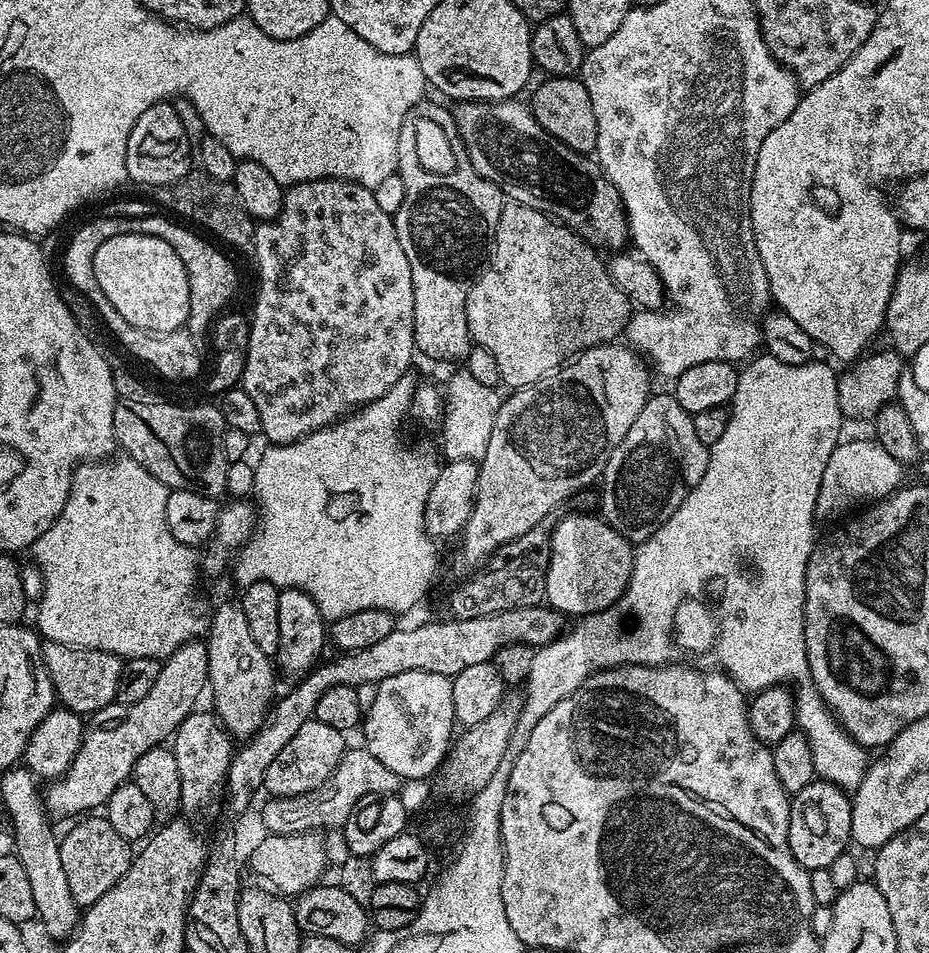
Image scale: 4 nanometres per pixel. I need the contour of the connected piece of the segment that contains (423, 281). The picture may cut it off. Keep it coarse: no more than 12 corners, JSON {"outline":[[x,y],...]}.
{"outline":[[452,112],[398,134],[394,219],[416,352],[464,362],[468,291],[506,197]]}

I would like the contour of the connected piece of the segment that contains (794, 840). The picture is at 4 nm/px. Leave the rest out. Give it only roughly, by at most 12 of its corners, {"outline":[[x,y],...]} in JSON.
{"outline":[[819,778],[788,806],[790,854],[828,868],[852,839],[849,793]]}

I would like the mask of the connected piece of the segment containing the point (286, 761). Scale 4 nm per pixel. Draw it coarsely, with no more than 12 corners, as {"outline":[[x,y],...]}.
{"outline":[[314,718],[266,766],[269,797],[306,794],[334,774],[345,733]]}

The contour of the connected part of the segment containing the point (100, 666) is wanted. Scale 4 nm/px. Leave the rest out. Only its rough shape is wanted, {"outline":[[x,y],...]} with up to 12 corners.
{"outline":[[44,640],[57,701],[91,714],[115,701],[121,657]]}

